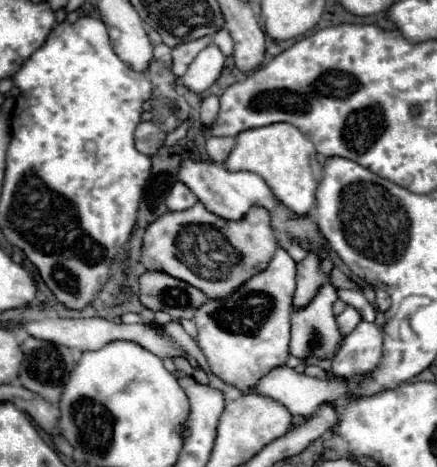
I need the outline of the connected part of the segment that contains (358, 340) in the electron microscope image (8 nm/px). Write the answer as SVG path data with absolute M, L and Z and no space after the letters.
M361 321L345 339L333 357L333 373L339 377L353 377L371 373L381 359L383 331L369 321Z

